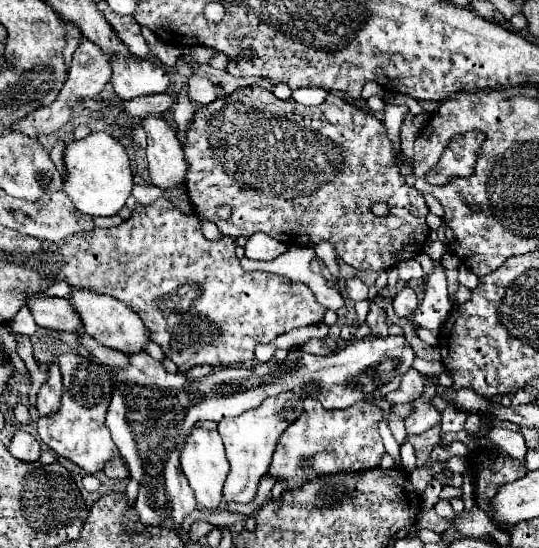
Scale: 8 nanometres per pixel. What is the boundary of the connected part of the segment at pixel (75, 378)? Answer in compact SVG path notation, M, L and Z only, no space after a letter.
M62 353L58 357L58 365L62 371L60 407L58 411L54 411L54 415L44 415L38 419L38 437L54 453L74 461L86 473L98 473L110 459L120 457L120 451L118 447L114 447L114 441L110 437L110 429L104 423L106 407L114 389L112 373L92 359L76 353Z

